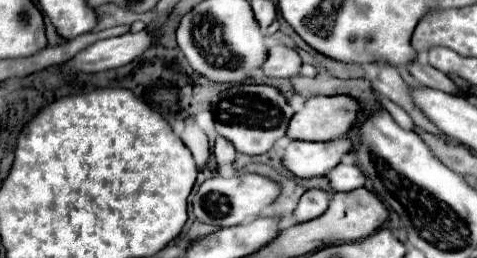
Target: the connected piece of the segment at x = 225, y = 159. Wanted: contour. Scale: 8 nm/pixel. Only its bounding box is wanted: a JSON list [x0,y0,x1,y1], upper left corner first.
[214,137,236,167]

